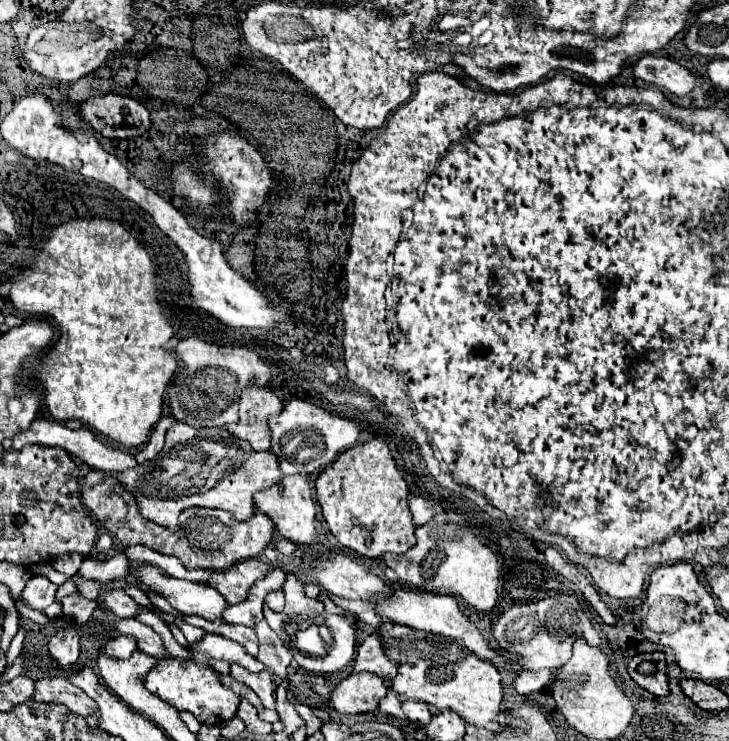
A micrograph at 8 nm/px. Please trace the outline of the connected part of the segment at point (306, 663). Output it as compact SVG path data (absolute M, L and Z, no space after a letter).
M321 612L321 616L327 616L327 628L333 638L331 648L327 650L325 656L319 656L319 658L295 654L295 652L293 652L293 658L307 672L327 674L327 672L335 672L335 670L343 670L353 660L353 656L355 656L355 630L353 630L351 620L347 620L345 616L327 614L327 612Z

